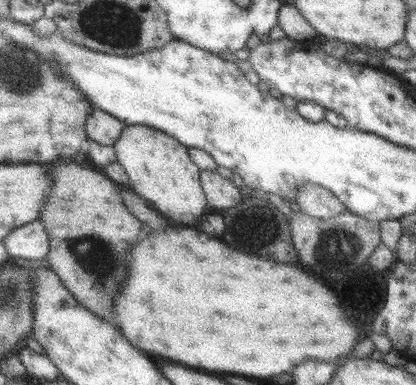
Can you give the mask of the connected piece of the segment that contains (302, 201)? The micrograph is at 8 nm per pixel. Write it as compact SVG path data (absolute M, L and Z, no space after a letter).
M304 184L298 190L296 202L300 206L302 215L312 216L315 219L330 219L342 215L347 207L337 199L332 192L316 184Z

